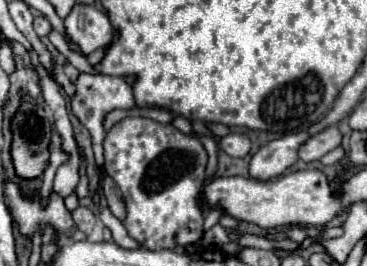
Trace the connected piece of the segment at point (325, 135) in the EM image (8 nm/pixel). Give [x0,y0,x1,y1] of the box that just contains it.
[298,126,342,162]

